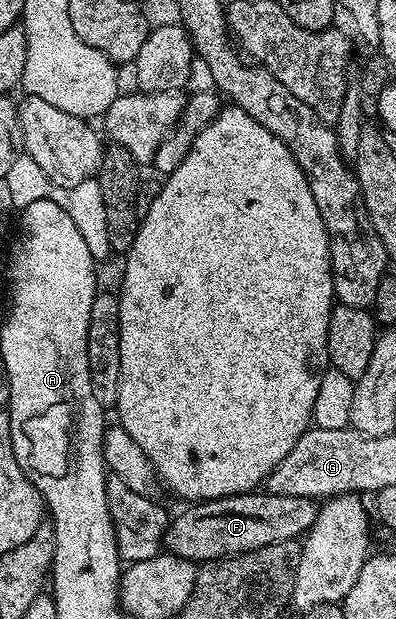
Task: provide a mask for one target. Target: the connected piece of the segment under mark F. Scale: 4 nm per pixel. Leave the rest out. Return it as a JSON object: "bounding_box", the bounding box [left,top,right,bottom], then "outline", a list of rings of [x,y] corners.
{"bounding_box":[164,491,319,563],"outline":[[[254,491],[234,497],[220,497],[214,501],[198,501],[185,508],[189,509],[170,520],[164,548],[176,557],[204,563],[255,551],[271,543],[304,538],[315,523],[319,505],[312,497]]]}

